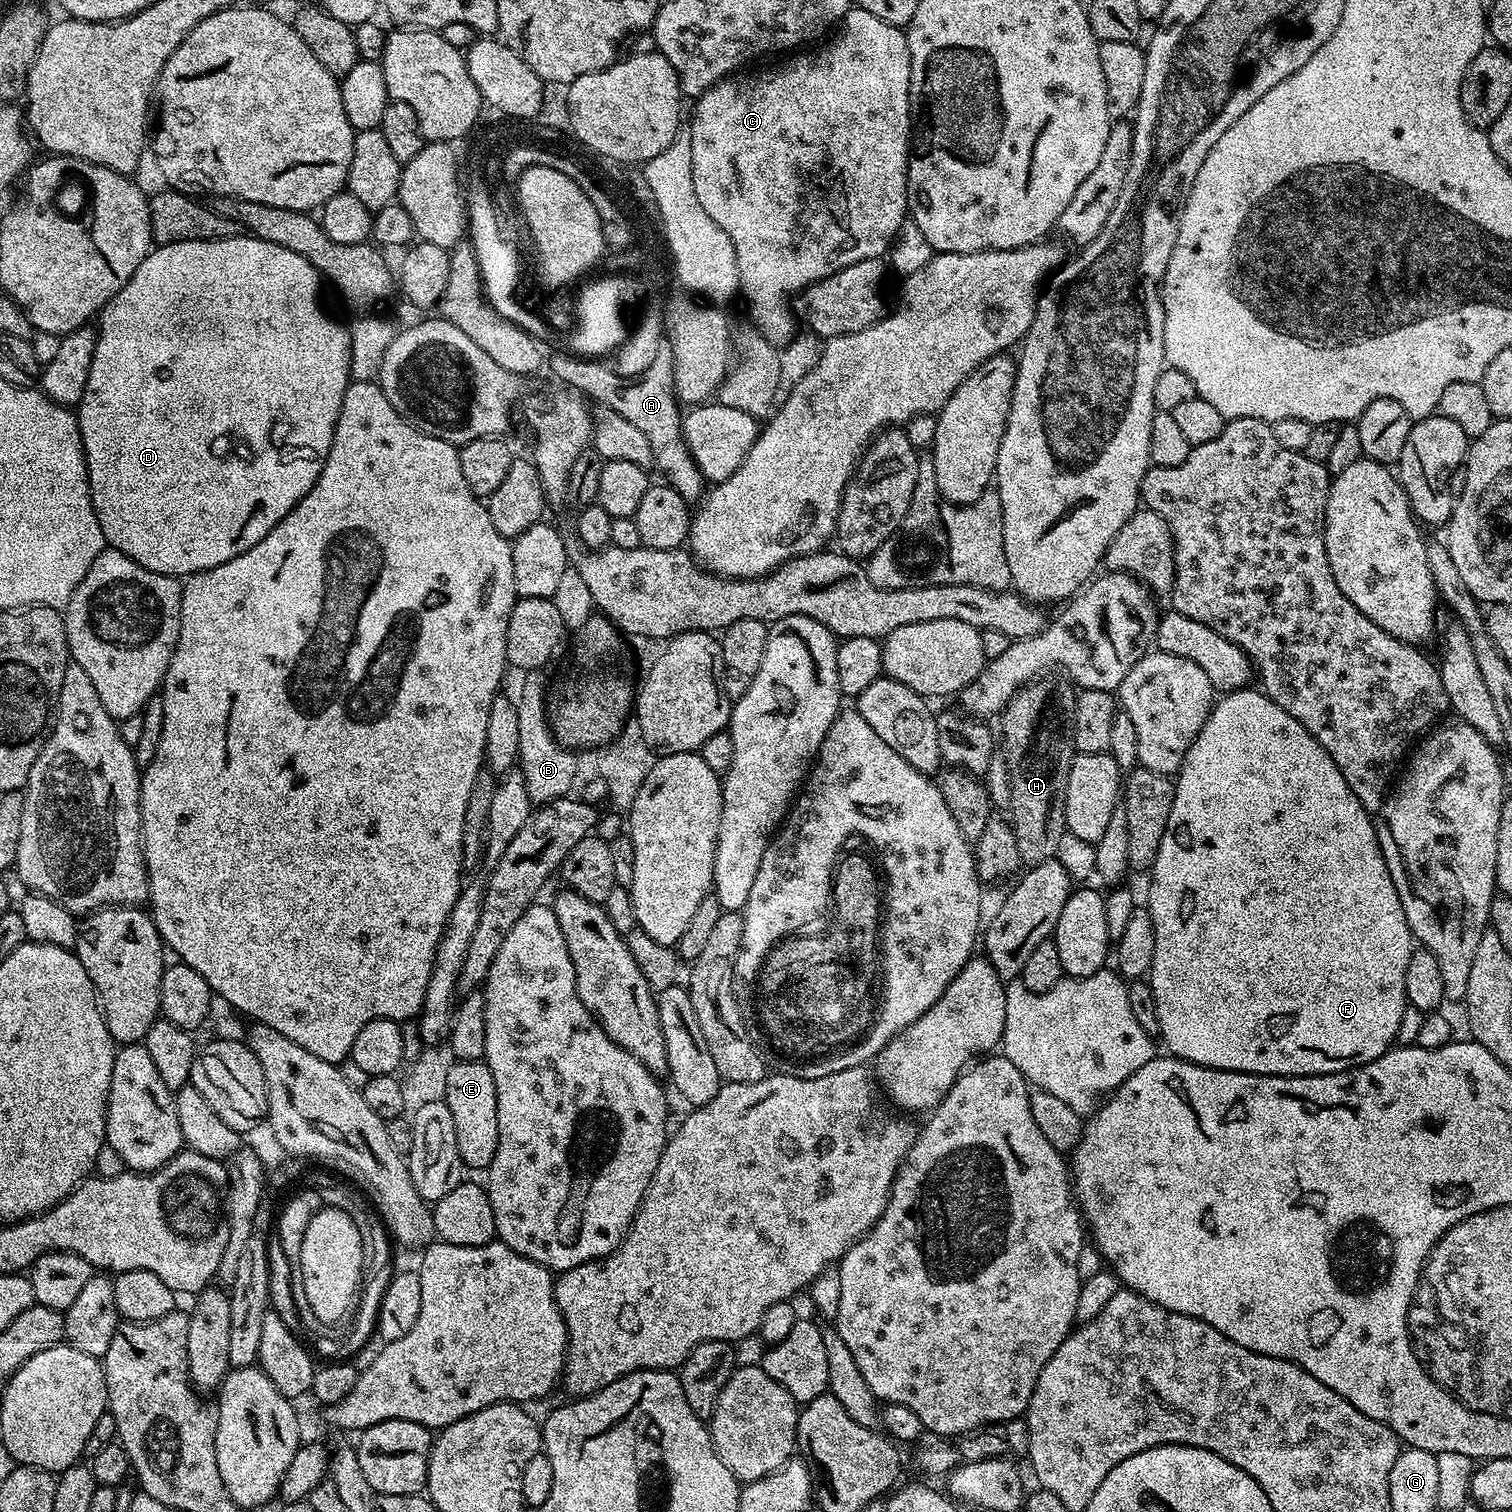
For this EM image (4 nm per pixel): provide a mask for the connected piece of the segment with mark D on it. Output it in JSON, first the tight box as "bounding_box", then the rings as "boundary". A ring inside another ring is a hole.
{"bounding_box":[78,234,352,578],"boundary":[[[241,234],[225,240],[174,242],[153,247],[148,257],[138,266],[138,270],[134,270],[130,282],[126,282],[126,286],[122,286],[122,290],[118,290],[118,294],[114,294],[112,301],[100,309],[98,313],[100,324],[98,323],[98,335],[94,346],[94,362],[90,362],[90,378],[86,378],[86,394],[82,394],[78,405],[78,419],[94,514],[98,514],[98,526],[102,526],[102,534],[107,547],[126,554],[126,558],[138,562],[146,570],[154,570],[158,574],[177,578],[187,578],[196,572],[205,572],[214,566],[222,566],[222,562],[230,562],[230,558],[238,558],[238,554],[242,554],[246,550],[250,550],[250,546],[262,542],[262,538],[266,538],[266,534],[270,534],[270,530],[274,530],[274,526],[278,526],[278,522],[282,522],[282,518],[286,518],[286,514],[290,514],[290,510],[294,510],[294,506],[298,506],[298,502],[302,502],[302,498],[306,498],[306,494],[310,494],[310,490],[318,482],[318,474],[322,474],[322,466],[326,466],[326,458],[330,454],[330,446],[334,442],[334,430],[342,410],[342,398],[346,394],[352,374],[352,333],[345,325],[343,328],[338,321],[331,320],[324,313],[324,308],[320,305],[320,284],[322,285],[320,273],[310,262],[306,262],[306,258],[302,258],[302,254],[294,254],[294,250],[286,250],[286,246],[278,246],[274,242],[260,240],[251,234]],[[247,436],[252,439],[252,452],[232,452],[235,448],[243,446]],[[204,448],[225,448],[228,452],[204,452]]]}

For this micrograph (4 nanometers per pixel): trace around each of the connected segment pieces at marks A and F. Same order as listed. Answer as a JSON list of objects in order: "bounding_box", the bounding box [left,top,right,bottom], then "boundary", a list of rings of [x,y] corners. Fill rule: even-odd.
[{"bounding_box":[550,346,706,502],"boundary":[[[662,346],[655,358],[635,378],[622,376],[611,363],[600,364],[596,358],[581,358],[576,354],[570,356],[551,357],[550,368],[561,380],[561,385],[571,391],[579,392],[586,398],[597,400],[597,405],[617,412],[626,422],[631,422],[646,434],[650,441],[650,450],[655,467],[668,472],[666,483],[682,498],[689,502],[696,502],[705,495],[706,481],[690,450],[684,444],[684,421],[682,419],[682,405],[676,394],[676,379],[674,378],[674,352],[671,347]]]},{"bounding_box":[1148,687,1414,1076],"boundary":[[[1255,687],[1239,688],[1237,692],[1225,692],[1215,701],[1214,707],[1208,713],[1208,721],[1194,738],[1190,750],[1184,756],[1174,783],[1174,806],[1170,806],[1170,822],[1166,822],[1166,834],[1162,834],[1162,846],[1158,846],[1158,858],[1150,870],[1152,885],[1148,888],[1148,913],[1154,918],[1154,962],[1150,973],[1150,983],[1154,990],[1154,1003],[1158,1005],[1159,1039],[1169,1053],[1178,1060],[1188,1060],[1191,1064],[1200,1064],[1204,1068],[1217,1068],[1227,1072],[1250,1072],[1254,1076],[1321,1076],[1331,1072],[1344,1072],[1348,1068],[1357,1068],[1363,1064],[1374,1062],[1382,1054],[1386,1054],[1396,1044],[1398,1022],[1402,1022],[1402,1010],[1408,1005],[1406,994],[1406,966],[1410,966],[1410,958],[1414,951],[1414,937],[1410,926],[1406,922],[1406,914],[1402,910],[1402,898],[1398,898],[1398,890],[1394,886],[1394,878],[1390,878],[1390,870],[1386,866],[1386,858],[1380,849],[1376,837],[1376,825],[1373,817],[1354,798],[1354,790],[1346,786],[1346,778],[1342,778],[1342,770],[1334,766],[1334,758],[1326,754],[1320,745],[1306,729],[1282,706],[1278,706],[1263,691],[1254,690]]]}]

